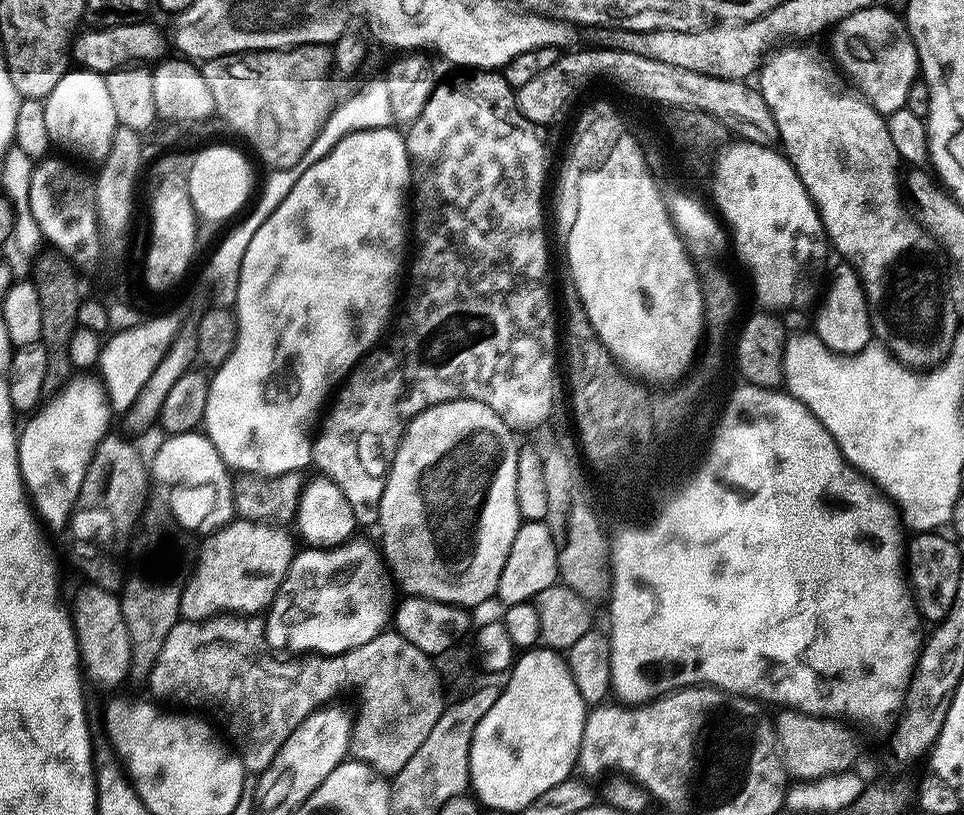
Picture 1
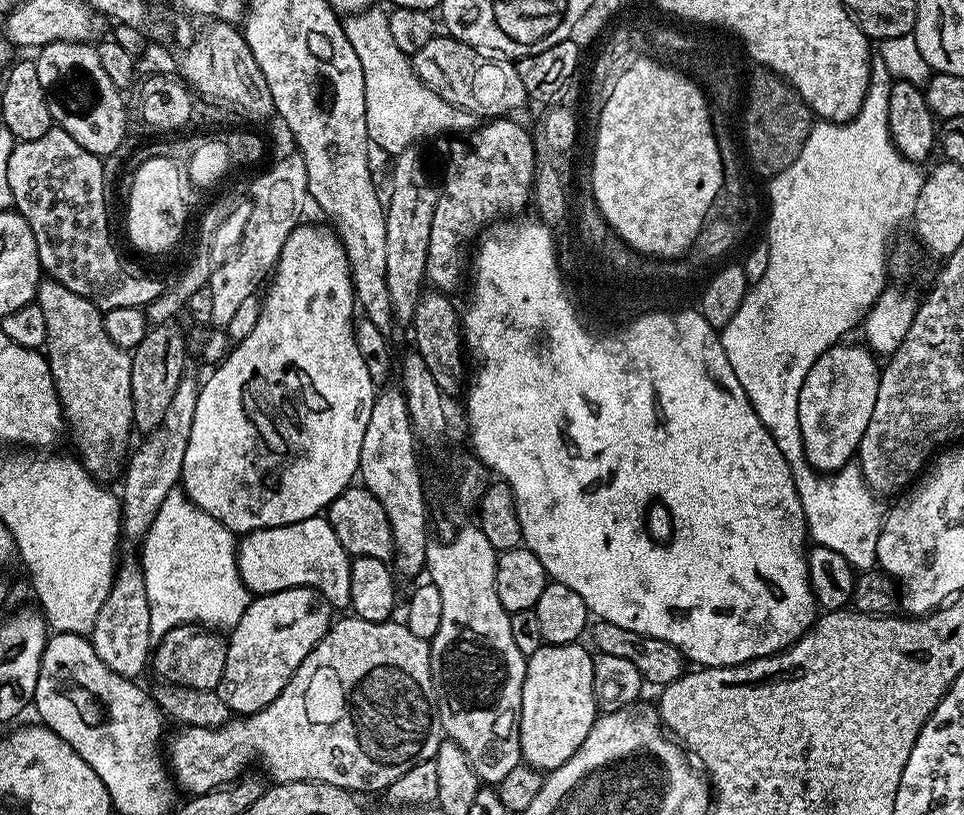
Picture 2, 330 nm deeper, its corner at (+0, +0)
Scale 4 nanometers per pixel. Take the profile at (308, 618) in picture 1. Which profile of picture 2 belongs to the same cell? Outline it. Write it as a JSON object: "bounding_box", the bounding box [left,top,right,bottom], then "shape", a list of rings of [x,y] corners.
{"bounding_box":[218,587,333,713],"shape":[[[313,587],[257,595],[226,640],[226,670],[218,691],[229,713],[257,712],[274,702],[306,654],[328,633],[333,620],[332,605]]]}

